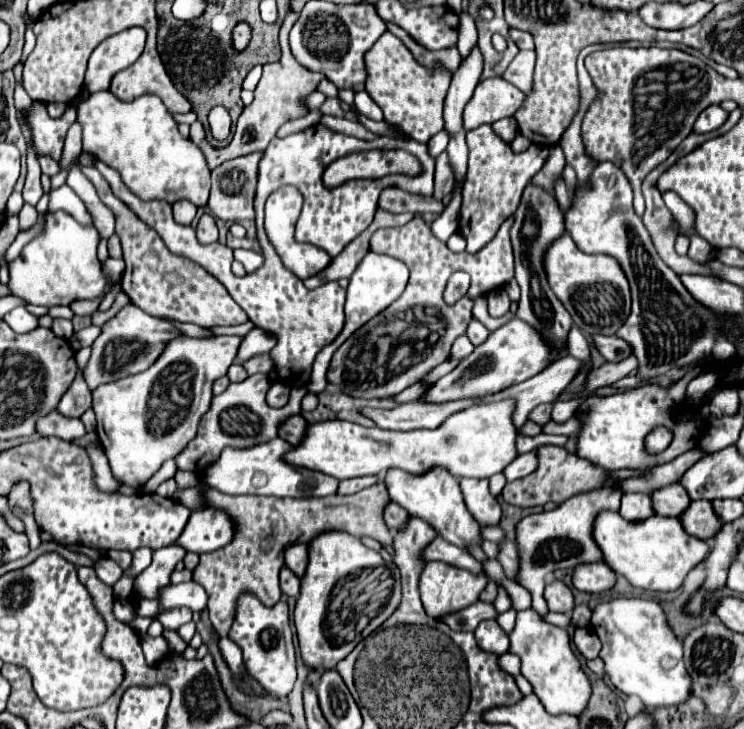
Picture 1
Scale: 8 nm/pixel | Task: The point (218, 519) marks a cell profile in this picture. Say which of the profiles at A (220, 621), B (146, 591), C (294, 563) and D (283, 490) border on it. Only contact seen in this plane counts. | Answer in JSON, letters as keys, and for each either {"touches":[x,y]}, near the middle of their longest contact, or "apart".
{"A":{"touches":[229,519]},"B":{"touches":[180,547]},"C":"apart","D":"apart"}

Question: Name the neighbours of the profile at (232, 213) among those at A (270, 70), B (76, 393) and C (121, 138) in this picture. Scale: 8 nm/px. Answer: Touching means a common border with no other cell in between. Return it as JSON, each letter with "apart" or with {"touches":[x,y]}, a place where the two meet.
{"A":{"touches":[226,161]},"B":"apart","C":{"touches":[210,181]}}

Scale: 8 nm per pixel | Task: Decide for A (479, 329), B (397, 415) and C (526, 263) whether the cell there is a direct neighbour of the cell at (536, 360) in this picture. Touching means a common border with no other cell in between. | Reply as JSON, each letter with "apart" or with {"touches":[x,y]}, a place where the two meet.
{"A":{"touches":[483,342]},"B":{"touches":[446,401]},"C":{"touches":[540,333]}}

